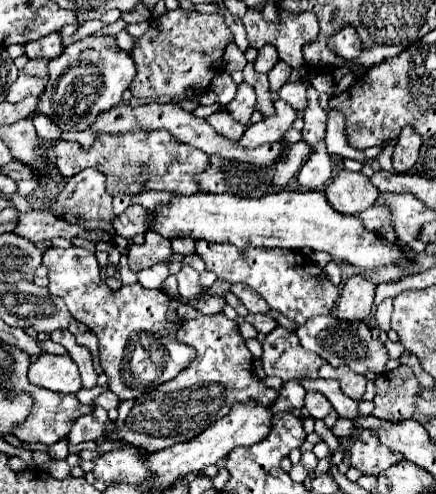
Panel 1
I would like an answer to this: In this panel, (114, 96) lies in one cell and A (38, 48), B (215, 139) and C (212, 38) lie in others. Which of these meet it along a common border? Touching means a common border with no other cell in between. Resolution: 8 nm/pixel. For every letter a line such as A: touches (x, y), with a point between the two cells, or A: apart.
A: touches (58, 55)
B: touches (101, 112)
C: touches (135, 69)

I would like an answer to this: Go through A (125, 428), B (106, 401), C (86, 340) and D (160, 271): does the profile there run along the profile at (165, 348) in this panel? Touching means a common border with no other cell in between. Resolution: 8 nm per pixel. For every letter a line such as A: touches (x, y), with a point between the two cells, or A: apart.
A: touches (178, 373)
B: touches (115, 395)
C: touches (99, 349)
D: touches (148, 287)

